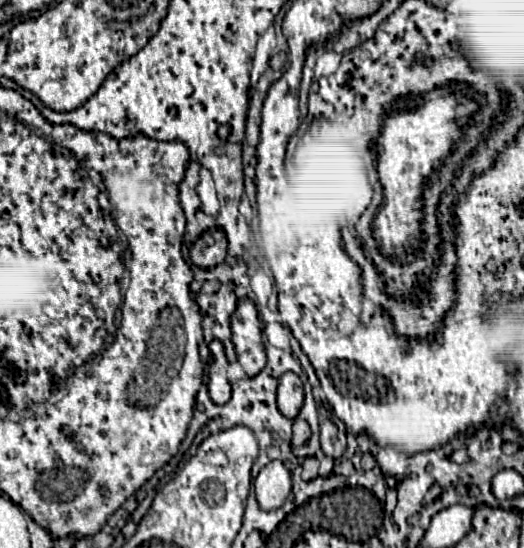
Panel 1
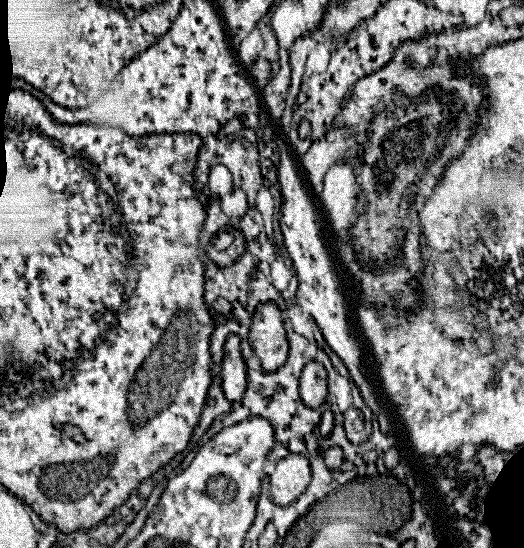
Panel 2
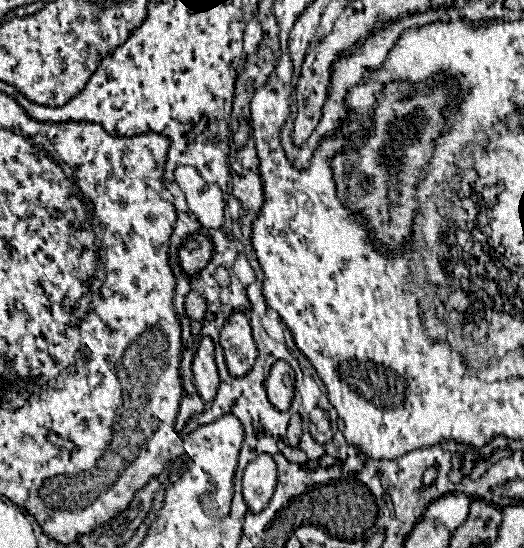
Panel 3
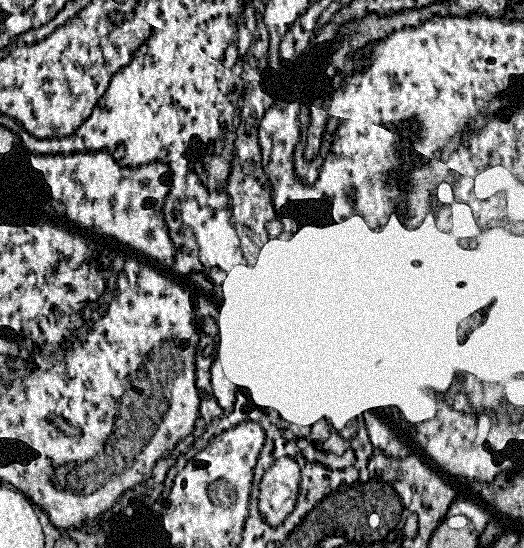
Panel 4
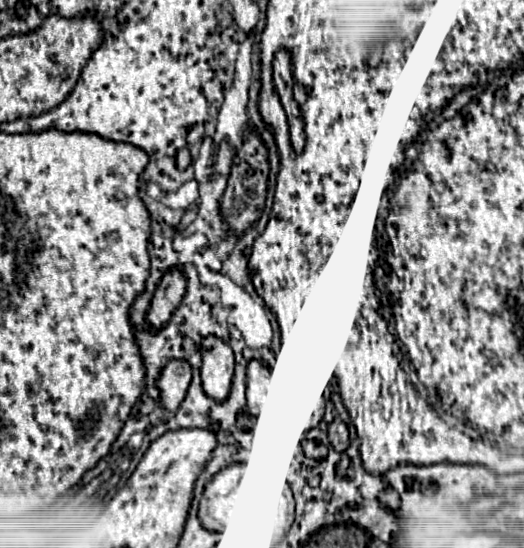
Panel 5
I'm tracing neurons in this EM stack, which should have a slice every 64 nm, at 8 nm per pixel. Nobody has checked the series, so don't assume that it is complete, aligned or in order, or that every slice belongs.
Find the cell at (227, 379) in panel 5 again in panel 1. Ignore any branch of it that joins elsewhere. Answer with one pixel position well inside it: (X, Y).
(246, 337)

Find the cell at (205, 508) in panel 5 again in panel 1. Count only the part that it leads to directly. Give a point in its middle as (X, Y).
(273, 486)

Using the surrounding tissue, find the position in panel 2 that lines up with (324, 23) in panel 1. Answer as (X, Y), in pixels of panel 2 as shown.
(316, 26)

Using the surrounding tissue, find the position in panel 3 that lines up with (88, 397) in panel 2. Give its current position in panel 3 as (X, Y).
(85, 411)

